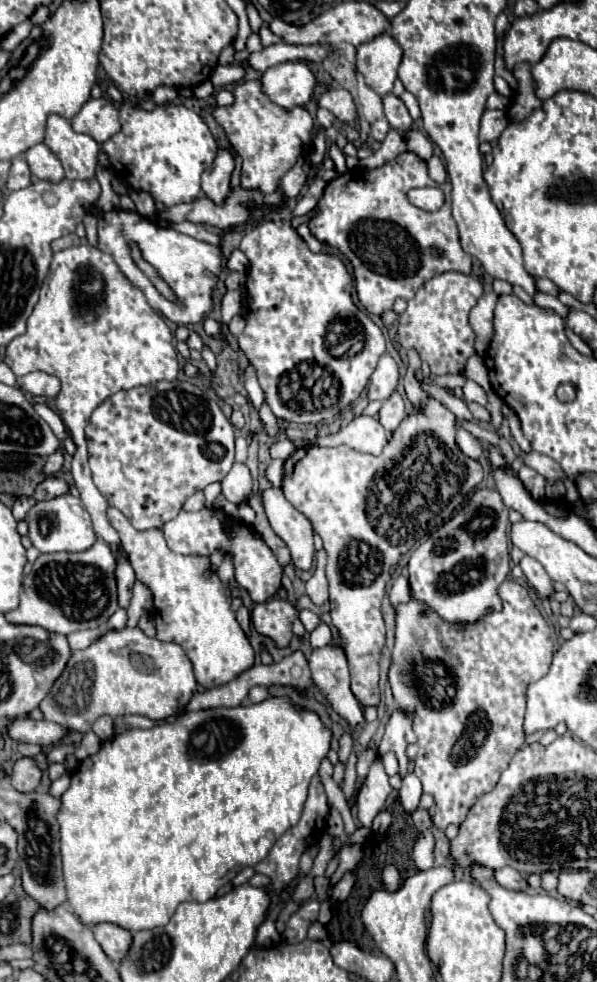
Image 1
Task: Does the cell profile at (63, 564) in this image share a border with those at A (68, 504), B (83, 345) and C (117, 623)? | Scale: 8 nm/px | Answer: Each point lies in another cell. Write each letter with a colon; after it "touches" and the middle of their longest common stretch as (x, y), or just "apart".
A: touches (70, 552)
B: touches (107, 543)
C: touches (110, 617)

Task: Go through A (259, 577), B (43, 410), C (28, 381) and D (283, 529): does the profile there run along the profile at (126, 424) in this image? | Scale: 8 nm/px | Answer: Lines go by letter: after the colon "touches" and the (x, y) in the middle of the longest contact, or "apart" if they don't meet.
A: touches (170, 519)
B: apart
C: apart
D: apart

